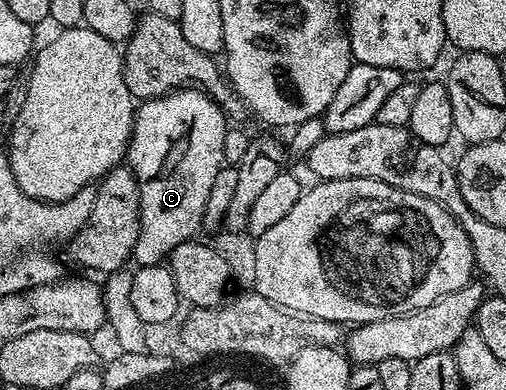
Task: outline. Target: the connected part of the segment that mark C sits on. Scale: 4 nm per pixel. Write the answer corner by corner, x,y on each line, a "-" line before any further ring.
197,87
180,88
155,100
143,100
137,105
134,125
130,131
130,144
124,157
134,177
139,182
140,230
132,257
138,266
152,266
163,263
184,242
195,239
202,228
204,210
208,194
212,194
212,182
224,167
224,134
228,127
228,117
212,96

